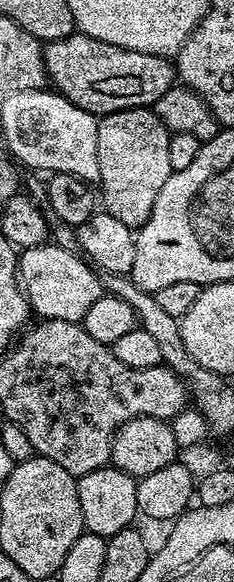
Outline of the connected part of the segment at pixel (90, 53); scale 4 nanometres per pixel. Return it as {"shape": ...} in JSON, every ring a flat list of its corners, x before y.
{"shape":[[80,32,44,43,45,72,52,89,71,104,98,116,140,106,152,107,175,84,175,66,169,58,131,52]]}

